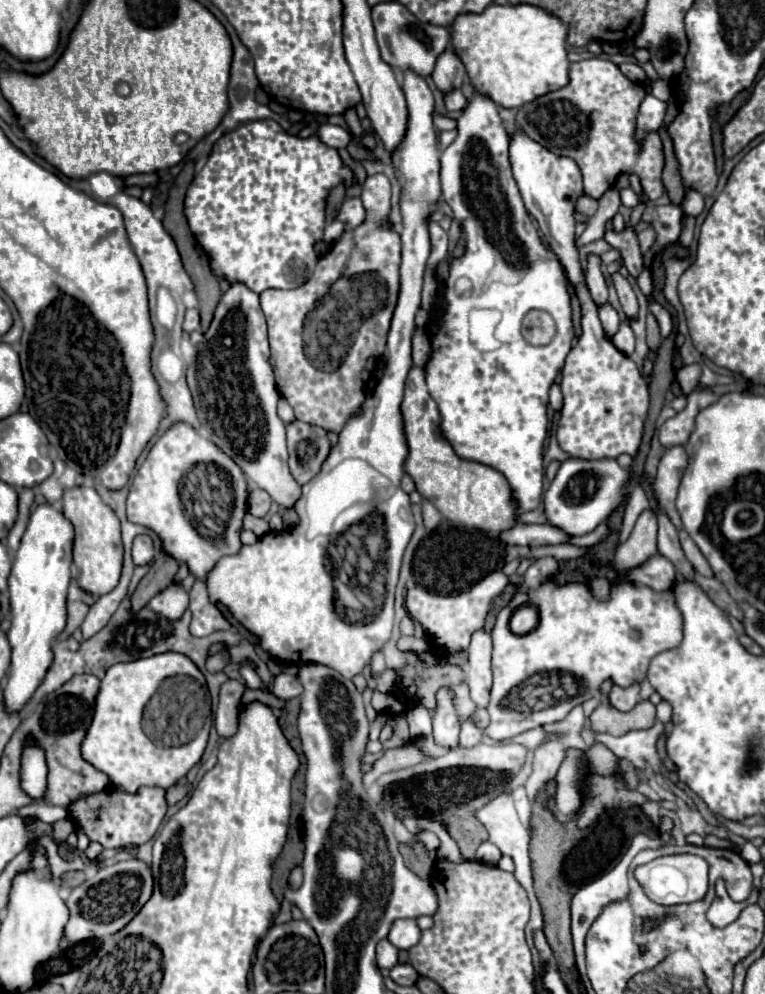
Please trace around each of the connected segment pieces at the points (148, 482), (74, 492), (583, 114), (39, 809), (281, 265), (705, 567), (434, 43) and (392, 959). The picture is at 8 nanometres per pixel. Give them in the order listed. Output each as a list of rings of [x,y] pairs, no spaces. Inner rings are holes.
[[[174,422],[150,448],[146,460],[142,462],[142,466],[138,468],[132,486],[130,486],[130,494],[126,500],[126,512],[128,512],[128,520],[134,524],[140,524],[144,528],[150,528],[152,532],[156,532],[156,536],[162,542],[162,550],[172,556],[178,564],[186,564],[190,574],[196,580],[206,580],[208,572],[212,570],[212,566],[216,566],[216,562],[222,556],[232,556],[238,554],[242,548],[240,542],[240,532],[242,532],[242,520],[247,513],[247,482],[245,475],[232,460],[228,458],[228,454],[224,454],[214,442],[202,438],[190,424],[186,422]],[[198,462],[212,462],[216,464],[222,472],[228,474],[228,478],[232,480],[234,486],[234,508],[230,514],[230,520],[226,524],[226,530],[222,534],[222,538],[218,540],[208,540],[204,536],[200,536],[200,532],[192,526],[190,518],[184,514],[182,504],[180,504],[180,494],[178,494],[178,484],[180,478]]]
[[[76,486],[64,492],[62,496],[64,516],[74,526],[74,566],[76,566],[76,582],[82,590],[88,590],[96,596],[102,596],[116,588],[122,570],[122,540],[120,540],[120,520],[116,512],[104,504],[100,494],[94,488]]]
[[[598,56],[570,64],[568,76],[570,82],[564,88],[548,92],[518,108],[518,130],[554,154],[572,158],[580,166],[586,196],[596,200],[602,198],[626,168],[634,168],[648,200],[660,198],[664,194],[664,154],[660,136],[656,132],[648,134],[642,146],[634,140],[636,112],[646,96],[644,86],[628,80],[612,60]]]
[[[30,804],[30,810],[28,808],[20,808],[18,810],[20,816],[26,816],[28,812],[40,816],[40,820],[48,822],[48,824],[52,824],[52,822],[56,822],[56,820],[60,820],[60,818],[64,818],[68,814],[66,808],[62,808],[62,806],[48,806],[48,804],[40,804],[40,806]]]
[[[256,120],[256,122],[248,122],[248,124],[242,124],[238,126],[234,132],[230,134],[224,134],[216,144],[214,144],[214,150],[210,154],[210,160],[208,164],[196,174],[196,178],[192,180],[190,188],[188,188],[188,194],[186,194],[186,218],[188,218],[188,226],[190,230],[194,232],[198,244],[208,252],[210,256],[210,264],[212,264],[212,270],[214,274],[218,276],[224,276],[228,278],[230,282],[244,282],[250,290],[254,290],[256,294],[268,290],[268,288],[298,288],[302,286],[314,272],[314,266],[316,266],[316,252],[314,252],[314,244],[322,238],[322,232],[324,232],[324,206],[326,206],[326,194],[330,188],[334,188],[338,182],[346,182],[350,184],[352,182],[352,172],[342,164],[338,152],[334,148],[328,148],[324,146],[316,136],[310,136],[310,138],[296,138],[296,136],[290,136],[286,134],[274,120]]]
[[[680,530],[678,532],[680,534],[680,544],[682,544],[682,550],[684,550],[684,554],[686,554],[686,558],[688,558],[688,562],[694,566],[694,570],[698,572],[698,574],[702,574],[702,576],[714,576],[712,574],[712,568],[710,568],[710,564],[706,562],[706,558],[702,556],[702,552],[698,550],[698,546],[694,544],[694,540],[690,538],[690,534],[686,532],[686,530]]]
[[[398,2],[376,4],[372,8],[372,22],[374,22],[376,40],[378,40],[378,48],[380,48],[382,60],[388,66],[398,68],[402,72],[404,70],[416,70],[416,74],[420,74],[422,78],[432,74],[432,70],[436,66],[436,58],[450,44],[450,36],[448,36],[446,28],[420,22],[412,12],[408,12],[406,6],[398,4]]]
[[[382,940],[376,948],[376,962],[380,968],[392,968],[398,964],[398,950],[388,942],[388,940]]]

